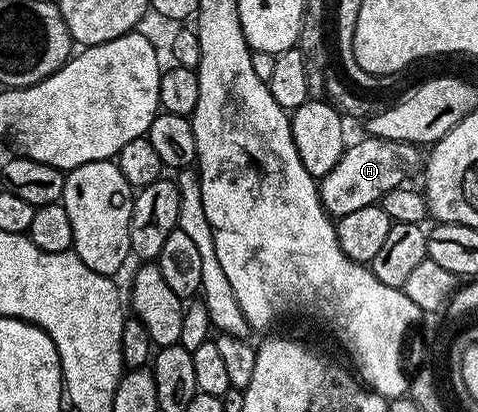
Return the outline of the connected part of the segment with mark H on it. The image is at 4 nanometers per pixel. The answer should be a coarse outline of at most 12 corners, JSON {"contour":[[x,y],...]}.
{"contour":[[362,136],[320,178],[336,219],[380,202],[423,165],[405,141]]}

